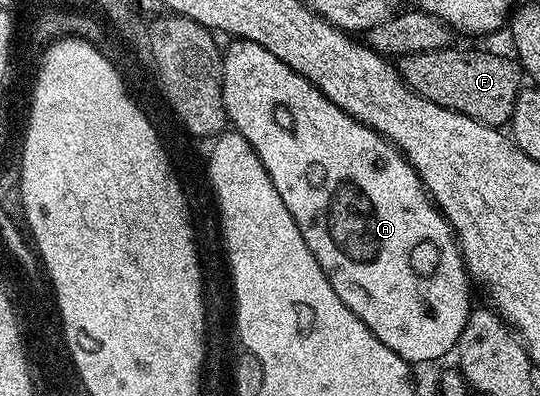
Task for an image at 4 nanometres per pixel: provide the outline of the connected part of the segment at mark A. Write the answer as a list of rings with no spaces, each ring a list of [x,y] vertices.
[[[235,40],[232,43],[228,50],[226,47],[222,55],[223,107],[227,109],[228,123],[237,133],[245,136],[245,140],[249,140],[249,144],[257,152],[265,172],[269,172],[269,180],[273,180],[273,188],[277,188],[277,196],[285,200],[289,216],[293,216],[305,244],[309,244],[309,252],[313,252],[317,264],[321,264],[321,272],[325,272],[333,292],[341,296],[344,304],[363,321],[369,332],[373,332],[373,336],[377,336],[377,340],[381,340],[381,344],[385,344],[385,348],[393,348],[393,352],[397,352],[397,356],[401,356],[407,363],[435,362],[438,358],[445,357],[450,350],[452,353],[458,347],[459,337],[473,309],[471,303],[473,283],[468,275],[467,265],[463,262],[459,243],[455,241],[455,231],[451,229],[447,217],[440,212],[431,195],[427,193],[427,187],[419,179],[419,173],[411,167],[402,150],[398,150],[393,143],[388,142],[373,128],[349,116],[349,112],[337,108],[337,104],[333,104],[333,100],[325,96],[325,92],[318,90],[305,76],[293,72],[289,64],[277,60],[273,52],[261,48],[261,44],[257,42]]]

